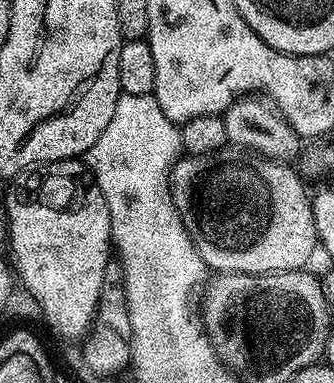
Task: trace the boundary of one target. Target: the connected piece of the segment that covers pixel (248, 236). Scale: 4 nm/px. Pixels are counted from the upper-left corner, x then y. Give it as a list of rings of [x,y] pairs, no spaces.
[[[225,145],[219,147],[218,150],[213,151],[210,155],[185,154],[183,157],[177,159],[173,163],[168,177],[168,188],[172,194],[176,212],[180,214],[180,220],[190,237],[190,241],[194,245],[194,249],[198,249],[202,261],[213,272],[235,273],[238,275],[265,275],[266,273],[274,273],[275,271],[298,271],[304,268],[306,261],[310,261],[310,252],[312,252],[314,245],[318,241],[316,238],[316,226],[314,225],[310,191],[304,188],[304,183],[300,180],[299,173],[287,162],[278,159],[267,159],[266,156],[260,155],[257,151],[251,151],[246,147]]]

